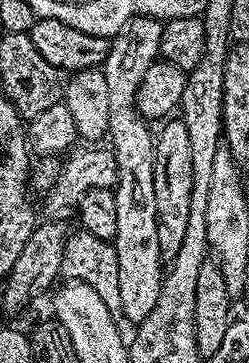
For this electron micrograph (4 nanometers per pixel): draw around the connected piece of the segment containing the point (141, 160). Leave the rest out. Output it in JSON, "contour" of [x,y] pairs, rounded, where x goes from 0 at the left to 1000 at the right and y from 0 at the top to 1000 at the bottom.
{"contour":[[[530,50],[486,94],[462,94],[426,168],[402,190],[434,231],[434,391],[474,444],[474,504],[458,512],[466,551],[466,650],[458,708],[482,738],[486,873],[526,893],[582,882],[627,826],[659,763],[659,713],[643,694],[643,647],[627,642],[627,529],[618,526],[618,397],[606,339],[570,322],[546,289],[546,253],[578,198],[639,168],[651,143],[655,63],[631,50]]]}

